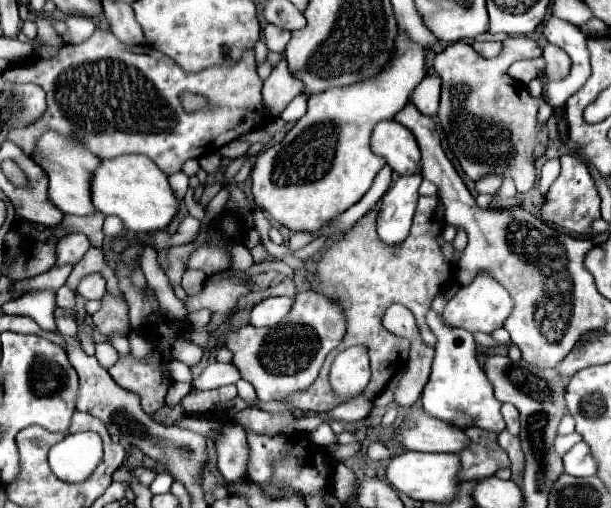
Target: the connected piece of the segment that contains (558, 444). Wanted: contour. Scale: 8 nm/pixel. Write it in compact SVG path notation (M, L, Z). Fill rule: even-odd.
M574 432L574 434L568 434L568 436L556 436L554 440L554 448L556 448L556 454L558 456L564 456L576 442L580 442L582 438Z

